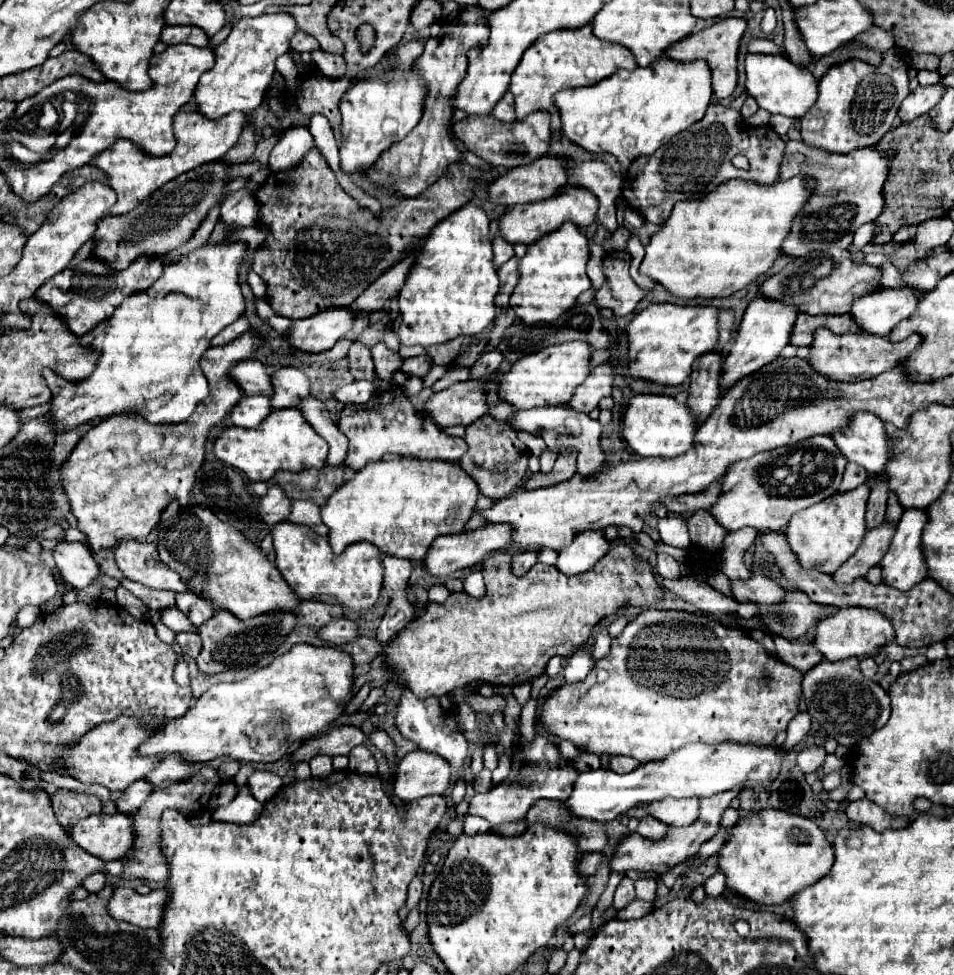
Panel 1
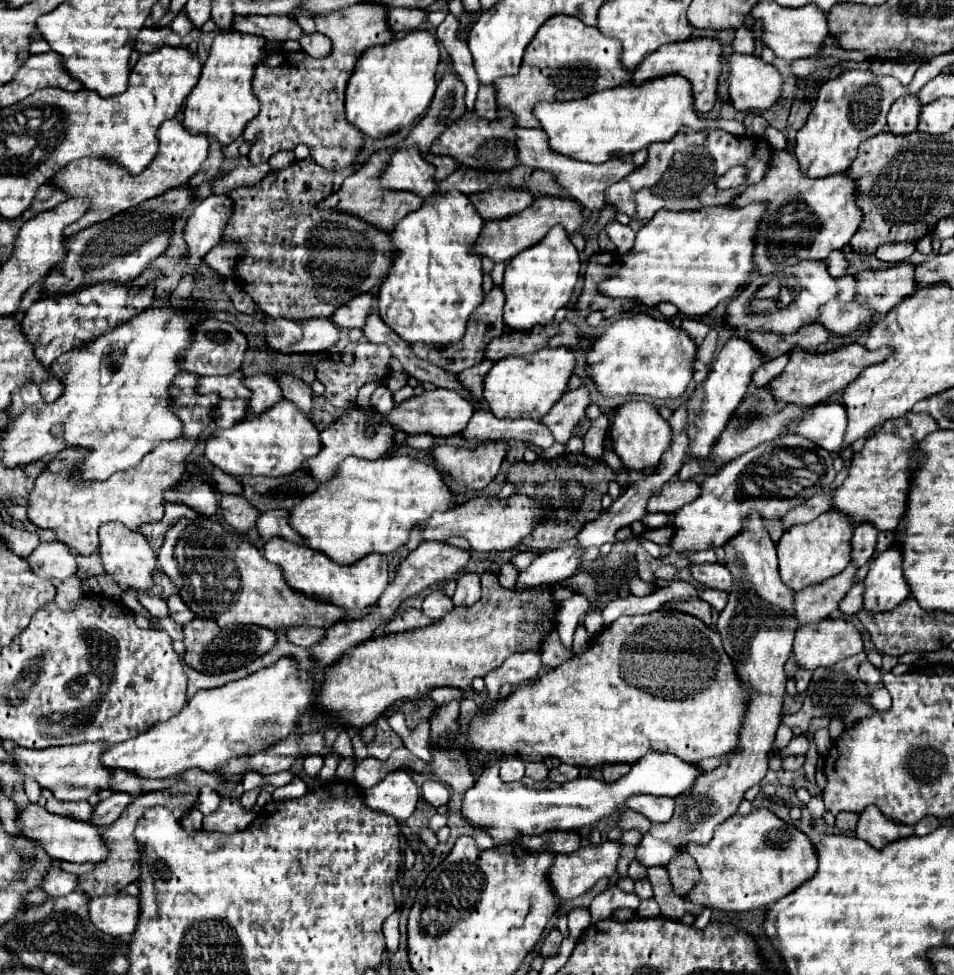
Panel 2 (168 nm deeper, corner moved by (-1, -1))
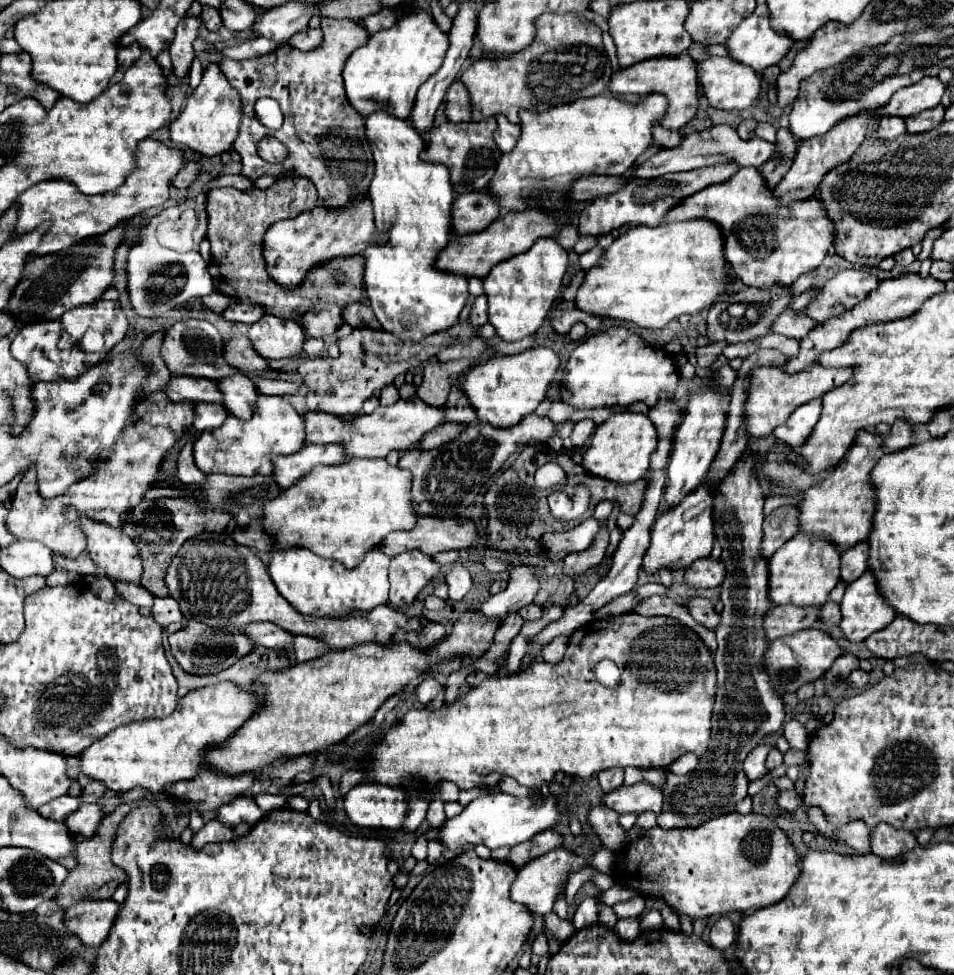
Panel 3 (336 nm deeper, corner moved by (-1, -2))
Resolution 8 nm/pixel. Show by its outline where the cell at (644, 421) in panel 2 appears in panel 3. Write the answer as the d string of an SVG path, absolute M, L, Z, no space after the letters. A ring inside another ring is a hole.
M628 410L616 412L596 428L588 450L584 452L582 468L590 476L596 476L596 478L600 476L604 480L618 482L618 484L630 484L646 476L646 470L650 466L650 454L656 444L658 444L658 436L648 416L634 414Z

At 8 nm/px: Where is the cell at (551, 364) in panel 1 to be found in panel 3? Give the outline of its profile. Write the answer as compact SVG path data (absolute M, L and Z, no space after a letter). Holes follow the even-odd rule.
M536 346L514 356L490 358L466 370L458 380L464 396L468 398L480 422L486 422L494 428L510 428L518 424L526 414L532 414L536 406L546 398L546 392L558 366L558 354L554 354L550 348Z

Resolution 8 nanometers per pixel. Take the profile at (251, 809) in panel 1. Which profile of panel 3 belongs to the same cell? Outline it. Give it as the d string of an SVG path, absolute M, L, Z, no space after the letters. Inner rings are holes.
M210 820L206 822L192 838L190 846L194 850L200 850L204 844L210 844L210 842L226 842L226 840L232 840L234 838L234 832L232 828L228 826L222 826L218 820Z

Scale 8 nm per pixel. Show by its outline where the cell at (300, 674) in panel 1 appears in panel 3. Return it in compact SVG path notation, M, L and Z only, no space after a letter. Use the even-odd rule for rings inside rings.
M232 682L196 688L178 700L178 706L170 716L162 720L130 722L88 746L80 754L82 774L102 782L114 792L126 792L136 786L154 794L162 792L168 784L198 776L208 746L224 742L242 722L246 722L246 718L250 718L250 714L254 714L256 708L258 696Z

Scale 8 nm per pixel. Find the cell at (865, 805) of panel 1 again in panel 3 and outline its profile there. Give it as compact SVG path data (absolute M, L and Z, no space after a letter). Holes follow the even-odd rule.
M878 824L870 836L872 852L884 860L898 858L900 854L918 846L916 836L908 830L894 828L890 824Z

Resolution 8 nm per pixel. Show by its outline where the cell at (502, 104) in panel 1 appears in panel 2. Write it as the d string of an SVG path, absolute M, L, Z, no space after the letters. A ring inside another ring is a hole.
M480 89L478 91L478 99L476 99L476 109L474 113L478 113L480 117L486 119L496 119L498 117L498 105L496 105L496 89Z

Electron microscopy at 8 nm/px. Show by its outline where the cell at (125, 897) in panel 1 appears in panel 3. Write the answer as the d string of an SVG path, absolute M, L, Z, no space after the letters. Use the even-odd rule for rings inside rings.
M86 900L70 906L64 912L68 934L76 936L84 946L98 948L110 932L118 904L114 900Z

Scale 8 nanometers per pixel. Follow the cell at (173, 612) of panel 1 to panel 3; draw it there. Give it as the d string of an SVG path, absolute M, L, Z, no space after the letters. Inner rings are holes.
M112 580L112 582L114 582L114 588L116 588L118 596L128 600L128 602L132 602L134 606L150 608L154 604L154 596L150 592L146 592L142 586L130 584L130 582L122 582L122 580Z

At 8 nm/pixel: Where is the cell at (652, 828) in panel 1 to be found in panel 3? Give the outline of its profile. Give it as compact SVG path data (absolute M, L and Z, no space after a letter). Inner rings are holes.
M602 804L594 806L588 812L588 822L596 830L602 846L608 848L610 852L616 852L624 844L626 832L618 824L618 814L614 810L610 810L610 808L602 806Z

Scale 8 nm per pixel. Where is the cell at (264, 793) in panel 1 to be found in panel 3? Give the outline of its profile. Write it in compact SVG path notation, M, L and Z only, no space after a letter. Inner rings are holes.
M242 796L242 798L234 798L232 802L228 802L226 806L220 806L216 816L214 816L218 822L222 822L224 826L230 826L234 828L236 824L240 822L246 822L246 824L256 824L264 818L262 810L256 806L254 798L250 796Z

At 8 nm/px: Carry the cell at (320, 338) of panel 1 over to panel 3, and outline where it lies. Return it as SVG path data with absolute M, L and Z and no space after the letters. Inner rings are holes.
M266 314L248 330L252 348L266 360L290 358L302 352L306 334L296 320L282 320Z

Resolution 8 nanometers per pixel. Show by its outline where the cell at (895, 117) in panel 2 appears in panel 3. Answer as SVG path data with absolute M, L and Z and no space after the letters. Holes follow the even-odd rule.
M882 118L880 120L880 128L878 128L878 140L880 142L890 142L898 136L902 136L904 130L904 120L902 118Z

